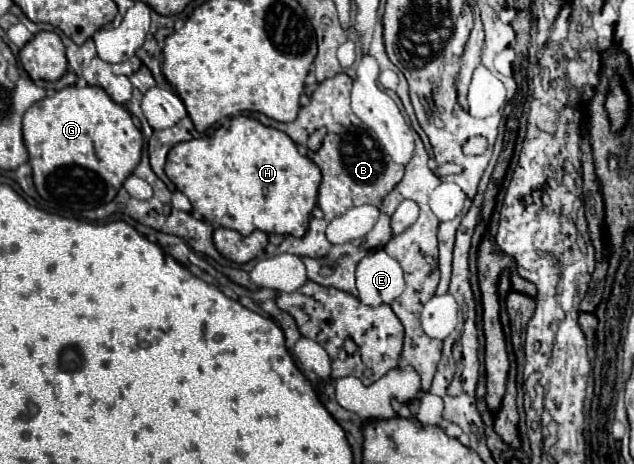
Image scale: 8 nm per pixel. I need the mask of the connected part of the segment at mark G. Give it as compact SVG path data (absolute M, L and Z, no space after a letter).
M65 87L53 97L45 97L31 105L23 115L23 141L29 151L29 163L33 169L33 183L37 193L45 201L57 201L69 205L73 211L95 209L109 203L123 181L133 173L141 159L143 137L135 127L131 113L115 103L101 87Z

